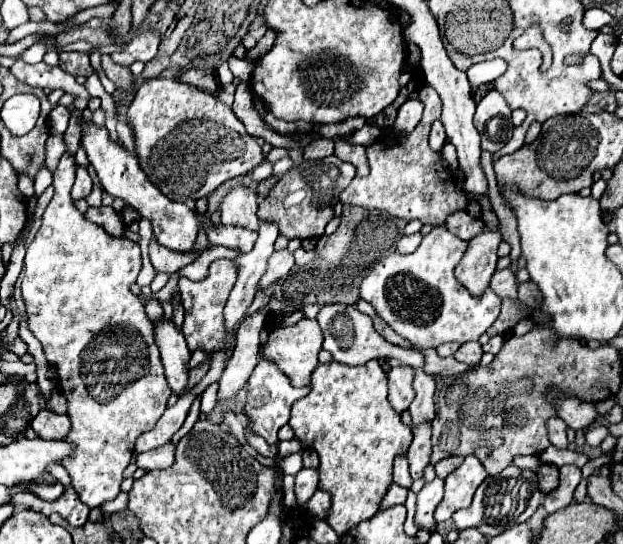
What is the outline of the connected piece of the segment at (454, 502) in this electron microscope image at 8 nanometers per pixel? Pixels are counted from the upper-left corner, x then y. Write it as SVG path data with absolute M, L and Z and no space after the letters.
M473 455L465 457L463 465L445 479L445 497L435 509L435 521L447 521L457 509L467 507L473 499L475 489L481 485L485 477L487 471L479 463L479 459L475 459Z

